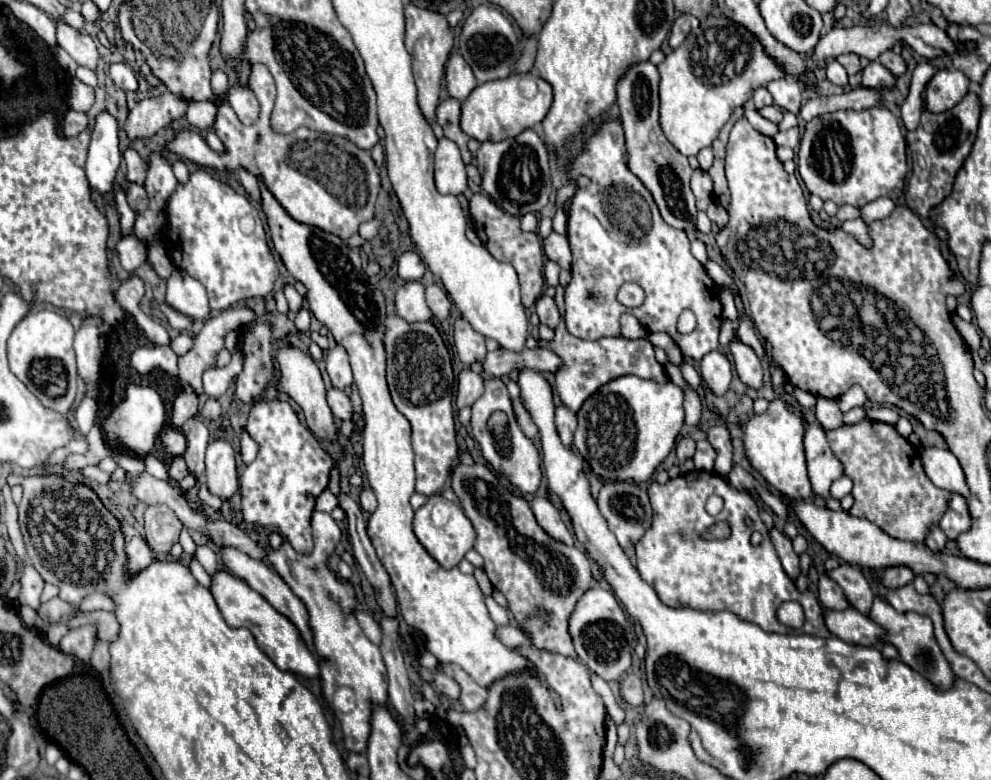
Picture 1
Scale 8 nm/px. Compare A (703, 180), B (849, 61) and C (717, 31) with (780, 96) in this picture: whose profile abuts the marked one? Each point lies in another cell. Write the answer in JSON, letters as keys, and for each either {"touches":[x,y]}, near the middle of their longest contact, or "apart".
{"A":"apart","B":"apart","C":{"touches":[777,79]}}

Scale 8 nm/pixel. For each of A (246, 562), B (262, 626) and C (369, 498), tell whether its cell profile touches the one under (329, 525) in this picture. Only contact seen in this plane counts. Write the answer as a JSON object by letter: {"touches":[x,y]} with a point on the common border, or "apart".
{"A":{"touches":[298,599]},"B":{"touches":[317,662]},"C":"apart"}

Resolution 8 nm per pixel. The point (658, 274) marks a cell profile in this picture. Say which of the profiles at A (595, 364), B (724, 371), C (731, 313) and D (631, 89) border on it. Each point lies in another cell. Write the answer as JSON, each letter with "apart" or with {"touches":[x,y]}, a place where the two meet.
{"A":{"touches":[586,339]},"B":{"touches":[713,351]},"C":{"touches":[720,304]},"D":{"touches":[646,187]}}

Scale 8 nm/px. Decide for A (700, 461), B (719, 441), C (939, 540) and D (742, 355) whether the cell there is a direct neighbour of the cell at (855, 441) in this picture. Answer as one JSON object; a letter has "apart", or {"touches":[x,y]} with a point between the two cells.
{"A":"apart","B":"apart","C":{"touches":[928,531]},"D":"apart"}

